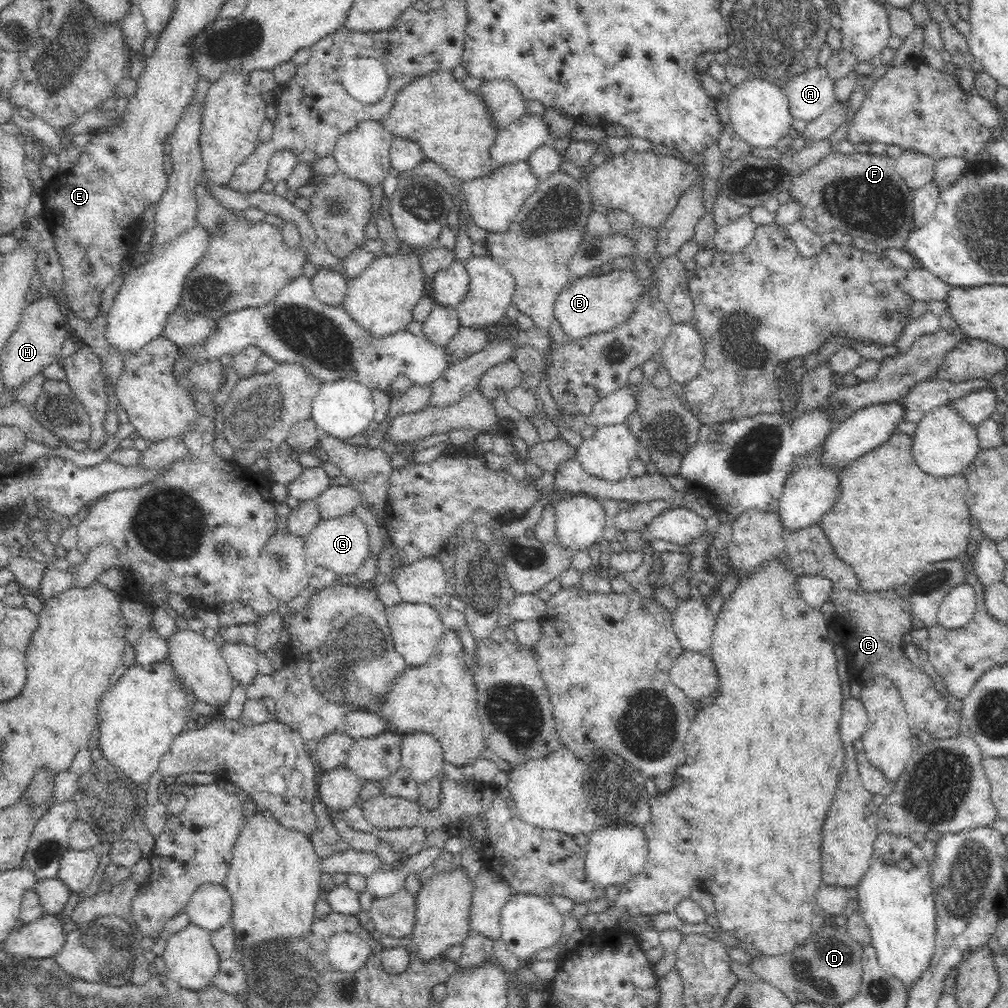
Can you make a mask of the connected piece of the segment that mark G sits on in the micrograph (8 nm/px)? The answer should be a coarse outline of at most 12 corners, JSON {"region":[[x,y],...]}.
{"region":[[351,512],[320,519],[305,556],[341,577],[369,557],[366,525]]}

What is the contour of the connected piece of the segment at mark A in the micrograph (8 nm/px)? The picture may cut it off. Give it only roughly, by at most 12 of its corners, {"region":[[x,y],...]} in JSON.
{"region":[[820,65],[793,76],[781,89],[792,118],[807,123],[838,102]]}

